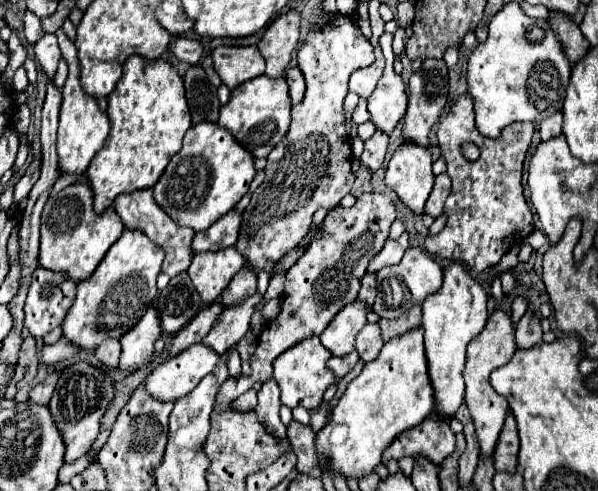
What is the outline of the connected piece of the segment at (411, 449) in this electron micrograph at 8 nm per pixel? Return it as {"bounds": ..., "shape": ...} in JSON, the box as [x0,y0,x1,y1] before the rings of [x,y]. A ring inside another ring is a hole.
{"bounds":[383,413,455,465],"shape":[[[431,413],[429,419],[425,419],[425,423],[419,423],[413,431],[397,435],[397,439],[393,439],[393,443],[385,449],[383,461],[423,455],[439,465],[449,453],[453,453],[453,449],[455,433],[449,429],[449,423],[441,423],[441,419]]]}

